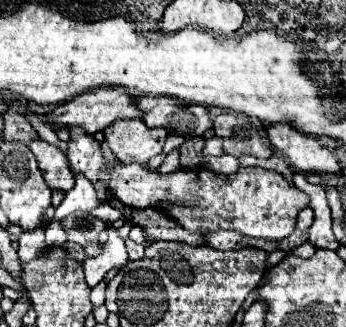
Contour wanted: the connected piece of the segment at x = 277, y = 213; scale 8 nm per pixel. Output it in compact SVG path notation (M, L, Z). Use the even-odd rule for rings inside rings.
M73 127L69 133L71 141L67 155L71 171L83 173L95 185L101 201L107 201L107 191L111 191L123 205L129 207L163 207L179 225L193 233L235 229L247 237L281 241L295 229L297 213L309 205L309 197L275 171L245 167L233 175L217 175L199 167L199 173L197 169L177 169L173 173L159 175L157 169L149 169L139 163L123 165L115 161L107 167L103 163L101 145L93 135L87 135L81 127ZM173 205L187 207L187 211L173 211Z

